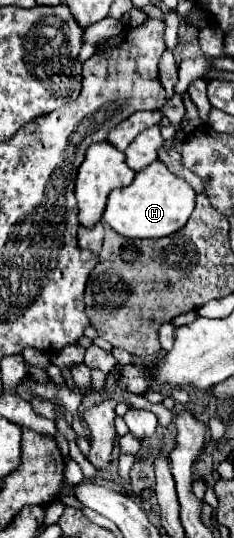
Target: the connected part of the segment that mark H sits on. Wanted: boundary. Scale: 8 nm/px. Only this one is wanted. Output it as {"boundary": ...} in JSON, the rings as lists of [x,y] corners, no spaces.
{"boundary":[[[153,162],[137,172],[127,188],[109,194],[103,220],[125,238],[161,238],[181,230],[195,208],[196,193],[183,178],[171,174],[163,162]]]}

